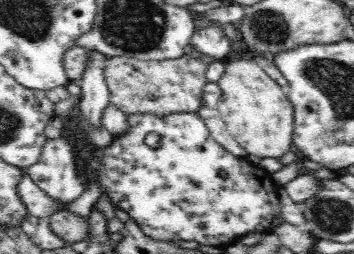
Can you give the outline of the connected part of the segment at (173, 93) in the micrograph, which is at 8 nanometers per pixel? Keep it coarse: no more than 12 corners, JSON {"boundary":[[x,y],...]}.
{"boundary":[[200,54],[108,57],[109,104],[157,118],[204,107]]}

